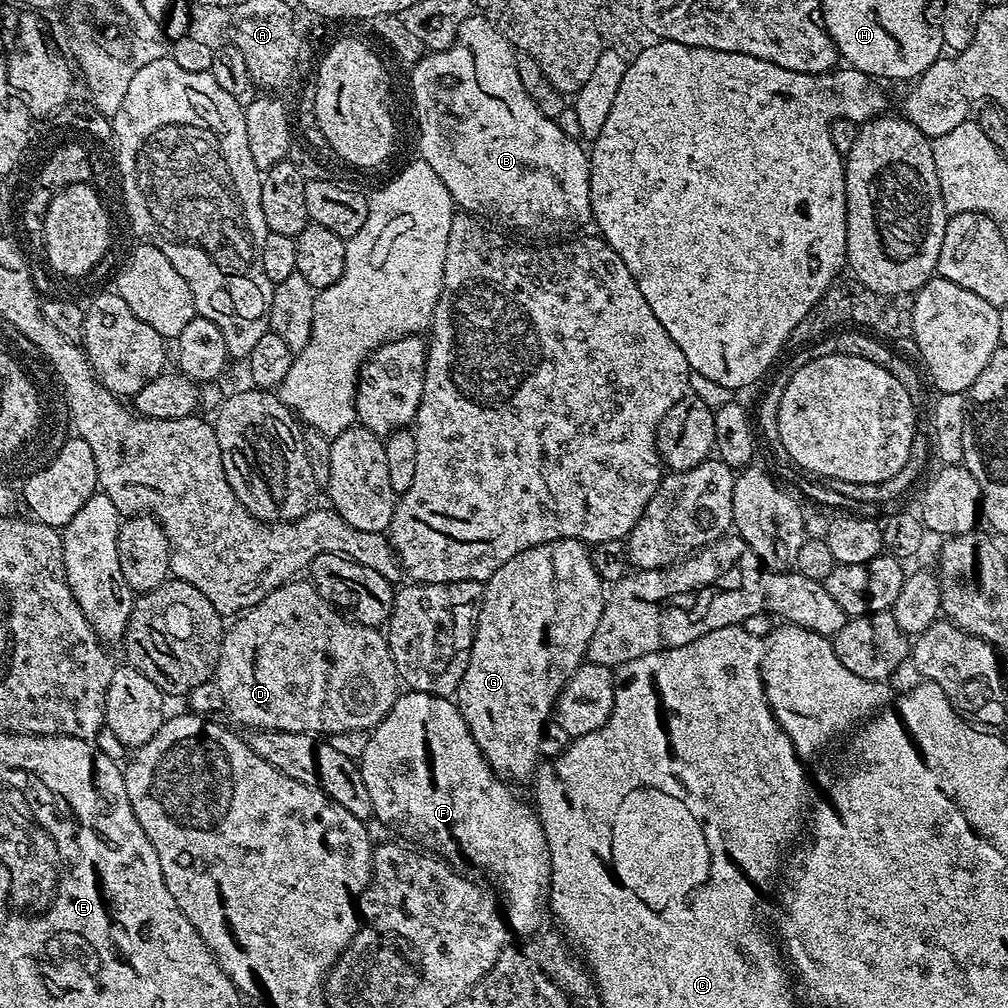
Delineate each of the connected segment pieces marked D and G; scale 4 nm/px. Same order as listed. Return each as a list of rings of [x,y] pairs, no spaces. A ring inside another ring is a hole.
[[[304,578],[280,584],[227,625],[214,679],[222,690],[227,715],[244,724],[245,729],[313,734],[371,730],[391,710],[398,695],[396,667],[385,633],[370,624],[357,624],[327,604]]]
[[[555,540],[522,550],[518,554],[514,554],[514,558],[510,558],[510,562],[503,564],[484,584],[484,601],[480,603],[480,611],[476,618],[476,636],[472,639],[466,674],[462,674],[462,682],[456,691],[454,703],[460,709],[474,742],[478,742],[478,748],[482,750],[488,764],[501,780],[517,782],[516,780],[531,781],[533,779],[542,760],[540,743],[545,727],[553,715],[556,697],[560,695],[568,679],[579,670],[581,664],[585,663],[588,644],[594,638],[594,626],[598,626],[598,618],[602,618],[606,596],[605,593],[600,593],[600,587],[602,587],[600,575],[596,572],[589,545],[585,544],[583,540]]]

